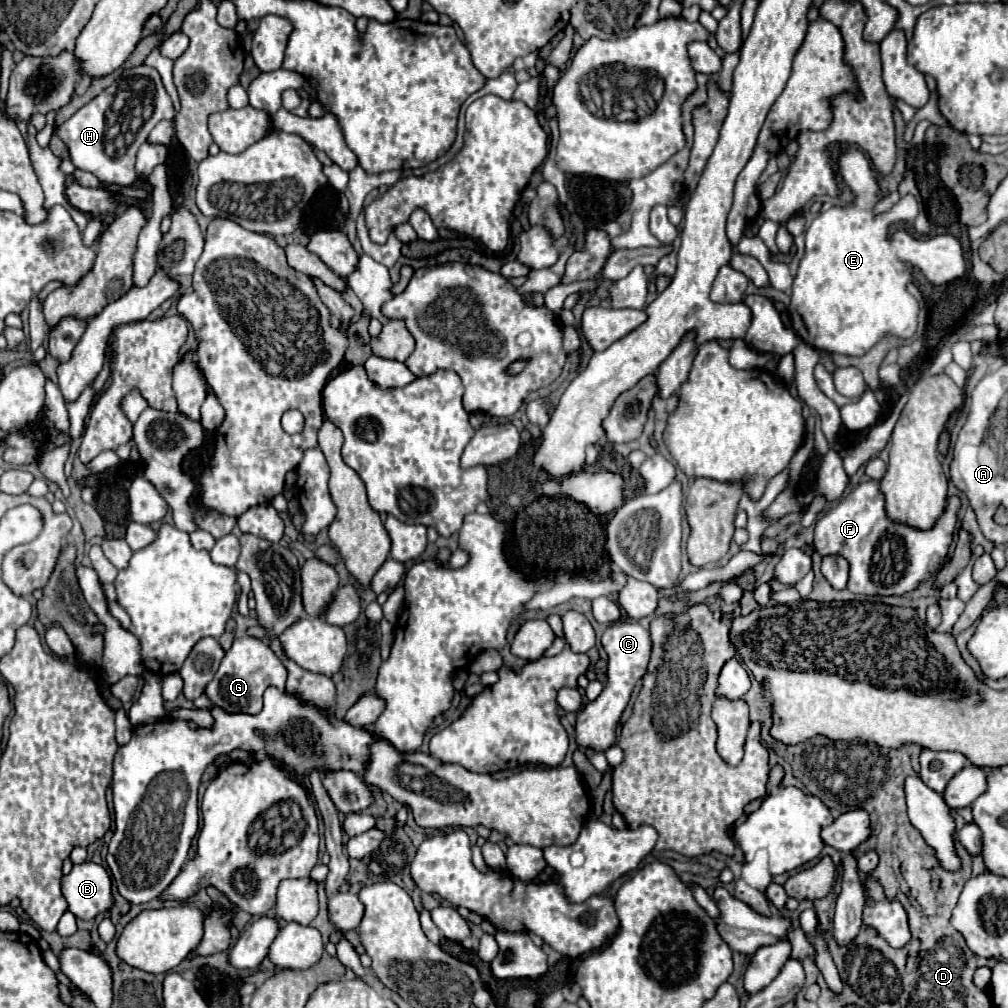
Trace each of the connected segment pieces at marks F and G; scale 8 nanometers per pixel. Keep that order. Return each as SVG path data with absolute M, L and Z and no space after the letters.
M867 480L853 488L845 498L841 498L837 504L833 504L815 524L815 540L813 546L821 556L843 556L849 562L849 584L847 588L853 594L865 594L865 596L891 596L891 594L907 594L915 590L921 582L927 582L943 564L947 558L949 546L953 542L953 532L959 524L959 508L961 500L957 496L947 498L947 506L943 514L937 518L935 526L929 530L919 530L901 522L893 522L885 514L885 498L879 488L879 482Z
M245 636L233 640L233 646L225 652L219 670L207 684L205 694L213 702L213 706L223 708L229 714L239 714L239 712L259 714L263 708L263 692L269 686L275 686L281 692L285 692L285 682L287 682L287 668L275 656L275 652L263 640Z

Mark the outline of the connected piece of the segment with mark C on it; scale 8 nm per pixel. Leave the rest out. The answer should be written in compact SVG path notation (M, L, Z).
M639 622L611 624L603 634L601 644L603 644L603 650L609 656L609 660L607 660L607 682L605 682L603 692L593 702L589 702L585 708L579 710L575 730L577 730L577 744L579 744L581 750L585 750L585 748L607 750L615 742L617 722L619 722L623 710L627 708L627 702L631 698L635 684L647 672L647 662L649 662L649 654L651 654L649 630L643 628Z

